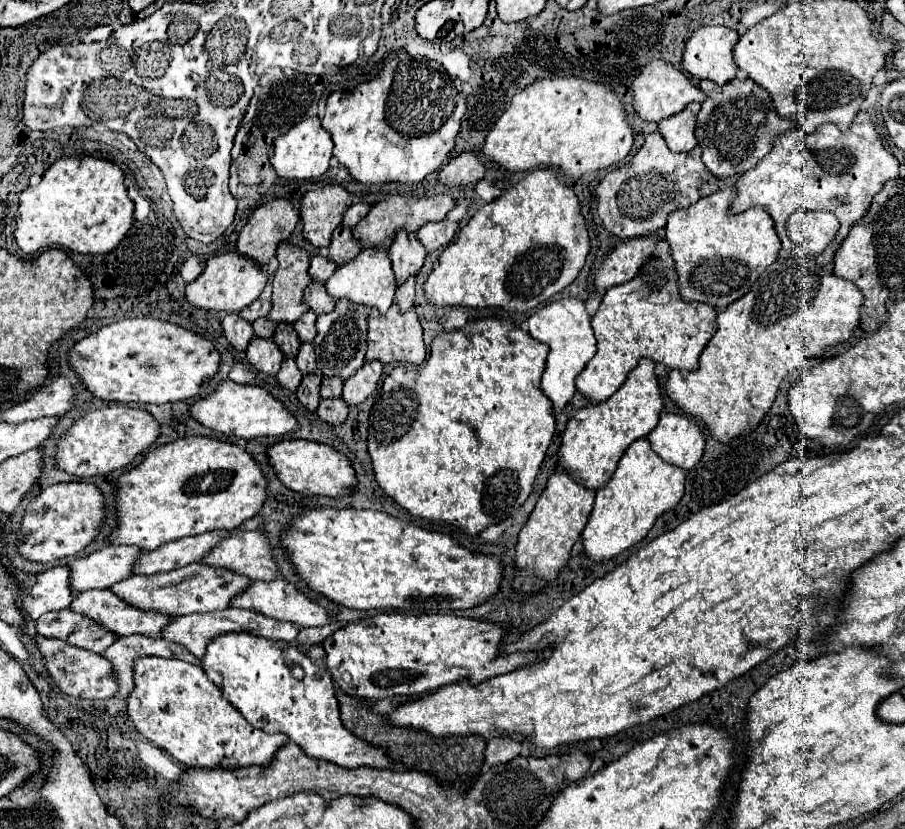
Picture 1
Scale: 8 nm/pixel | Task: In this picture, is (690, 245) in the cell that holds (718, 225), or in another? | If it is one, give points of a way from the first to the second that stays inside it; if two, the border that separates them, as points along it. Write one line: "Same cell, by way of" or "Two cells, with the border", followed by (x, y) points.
Same cell, by way of (706, 240), (690, 246)

